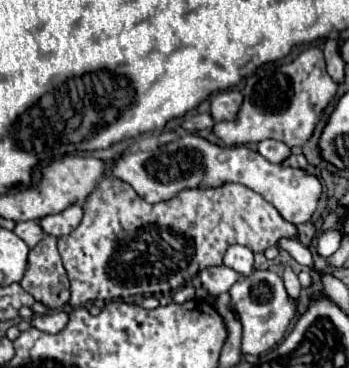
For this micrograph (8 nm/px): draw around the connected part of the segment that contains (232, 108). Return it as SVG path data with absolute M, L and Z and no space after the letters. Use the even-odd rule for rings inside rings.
M224 90L212 96L210 100L210 114L214 122L232 120L238 114L238 108L242 104L242 94L238 90Z

